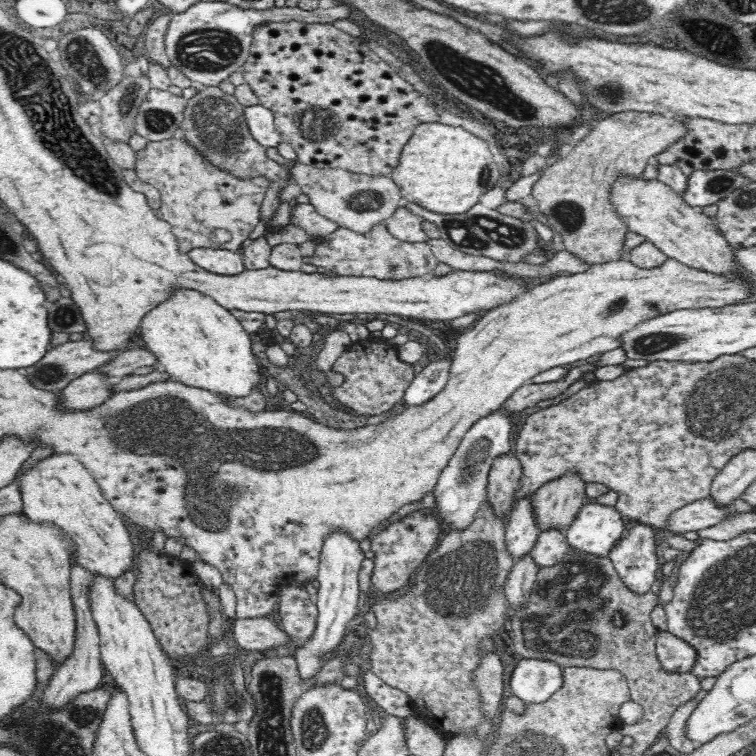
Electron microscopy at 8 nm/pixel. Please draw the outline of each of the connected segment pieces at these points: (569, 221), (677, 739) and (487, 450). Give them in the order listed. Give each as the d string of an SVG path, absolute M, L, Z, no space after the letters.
M632 111L616 113L594 122L587 135L573 149L552 164L544 164L543 174L531 188L531 195L537 212L546 218L547 227L553 233L560 234L562 248L590 266L624 259L624 238L629 230L611 205L612 182L616 182L620 174L642 178L647 162L684 133L685 128L674 116Z
M694 698L681 704L672 713L671 719L665 728L668 742L680 752L689 753L698 748L698 744L688 738L688 718L696 710L698 704L698 699Z
M504 405L492 414L486 414L472 426L471 430L463 437L458 451L450 458L448 466L442 470L435 496L438 504L435 511L441 518L445 531L454 527L464 527L471 524L476 518L476 512L487 501L487 478L491 469L491 462L498 456L510 452L510 436L513 435L513 412L509 412Z

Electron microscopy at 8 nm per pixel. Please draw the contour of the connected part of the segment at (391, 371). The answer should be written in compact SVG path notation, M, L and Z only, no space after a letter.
M366 338L352 343L333 367L333 371L346 377L346 382L336 389L324 386L324 390L328 391L332 398L355 411L357 417L376 416L392 410L402 400L415 377L412 365L397 357L397 346L387 343L383 338L374 341Z

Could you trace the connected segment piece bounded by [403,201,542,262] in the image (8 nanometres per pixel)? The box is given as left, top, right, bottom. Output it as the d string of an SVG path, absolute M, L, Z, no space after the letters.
M409 201L403 205L407 206L414 214L421 216L423 220L433 222L441 233L442 240L452 243L454 250L460 250L466 254L474 254L474 256L480 254L480 256L488 256L494 260L516 262L524 254L530 254L534 248L538 248L542 244L531 221L526 224L520 219L500 214L496 212L496 209L486 208L481 203L476 203L462 214L432 212L422 208L419 203Z

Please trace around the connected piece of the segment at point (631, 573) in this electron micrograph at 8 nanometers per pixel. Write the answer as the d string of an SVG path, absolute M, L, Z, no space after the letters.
M637 523L612 545L607 557L628 589L640 594L650 590L660 568L654 527Z

